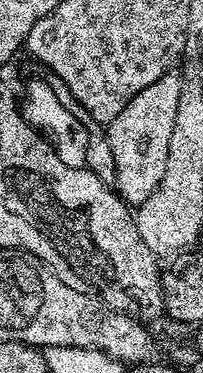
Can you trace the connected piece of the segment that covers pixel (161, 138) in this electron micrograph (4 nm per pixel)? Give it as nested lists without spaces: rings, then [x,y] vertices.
[[[172,71],[161,75],[157,83],[149,83],[145,91],[133,95],[121,111],[106,126],[109,139],[109,151],[113,153],[115,168],[114,188],[128,206],[138,207],[157,191],[157,183],[161,183],[161,175],[165,175],[165,167],[169,163],[169,139],[173,139],[173,123],[177,123],[177,103],[181,103],[181,87],[183,77]]]

